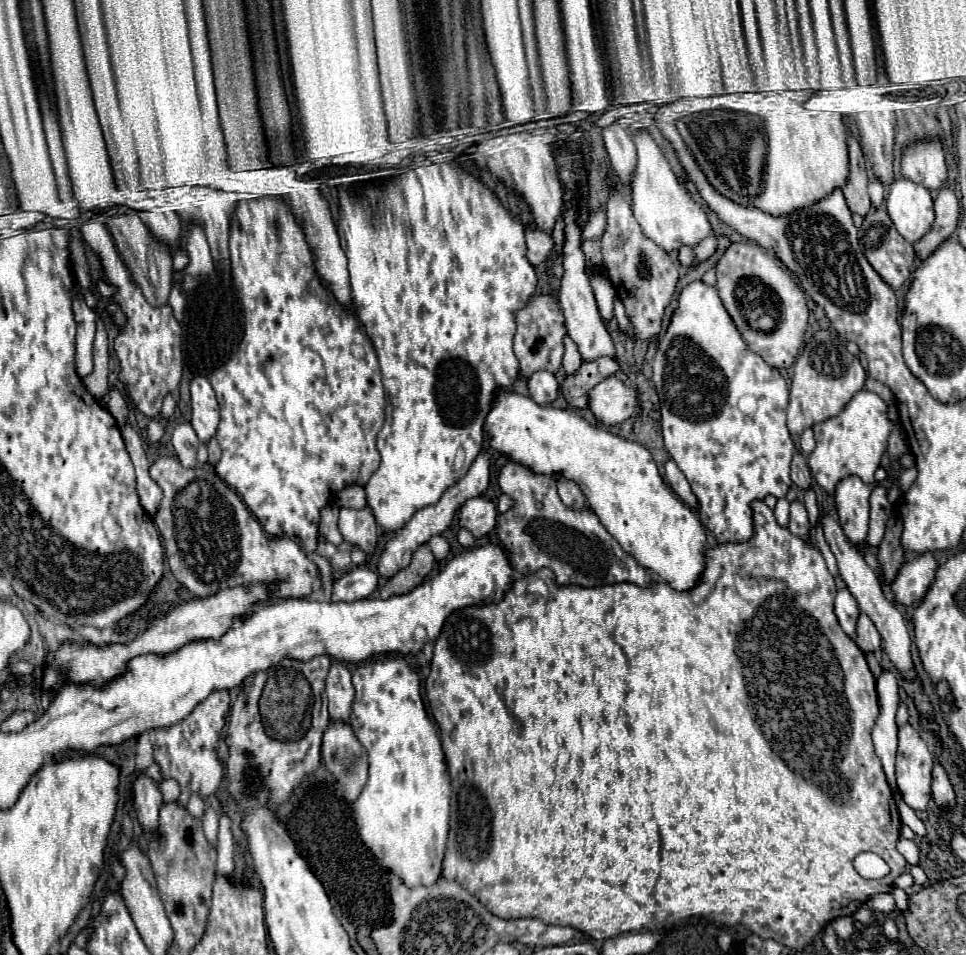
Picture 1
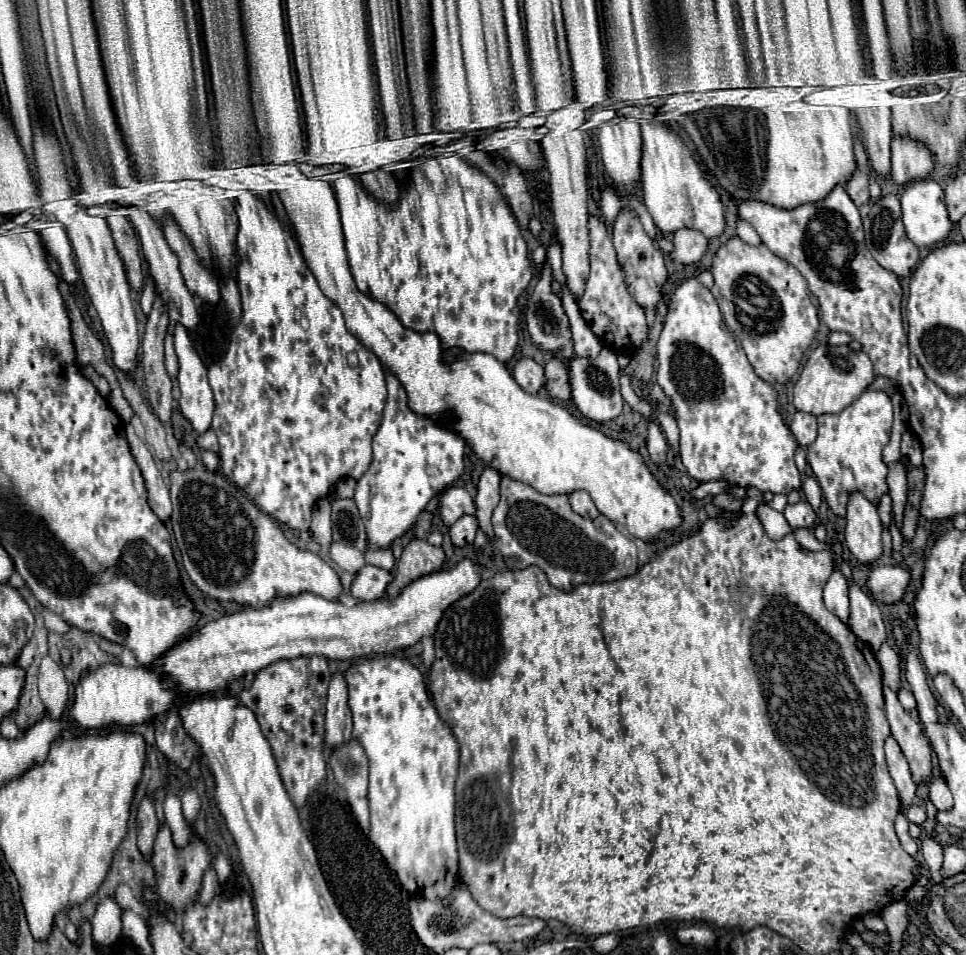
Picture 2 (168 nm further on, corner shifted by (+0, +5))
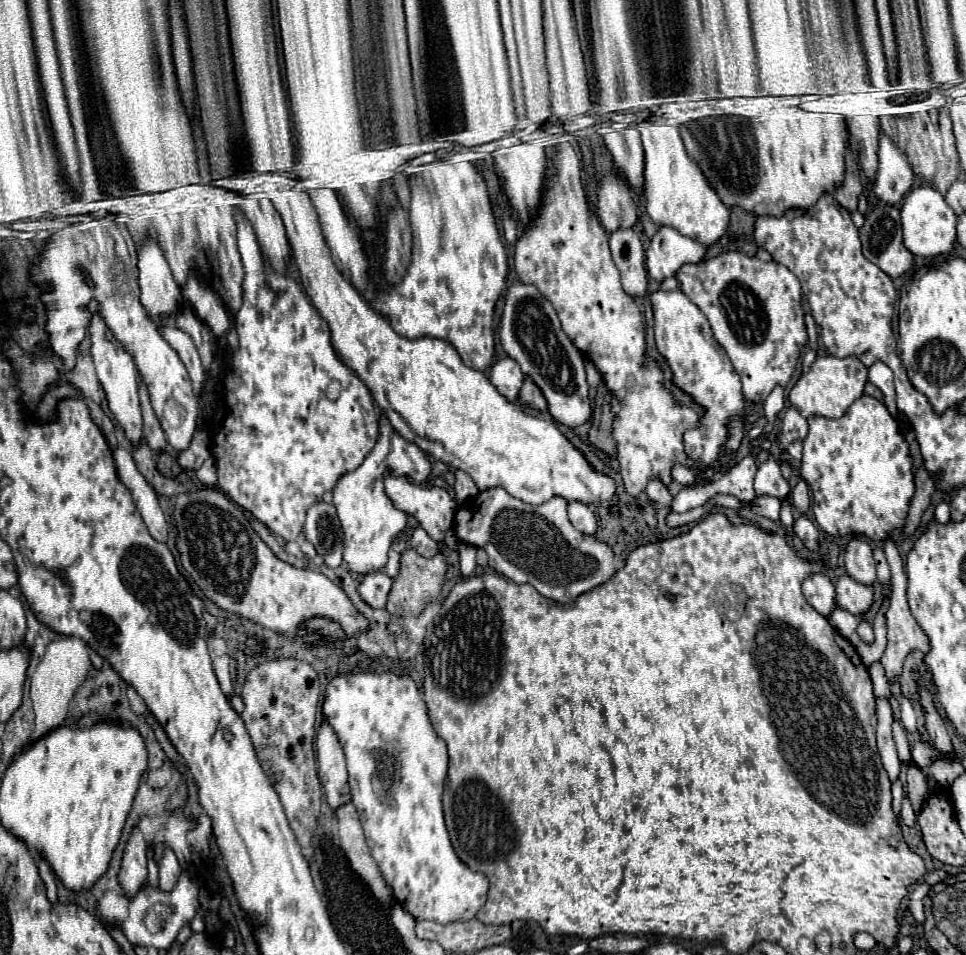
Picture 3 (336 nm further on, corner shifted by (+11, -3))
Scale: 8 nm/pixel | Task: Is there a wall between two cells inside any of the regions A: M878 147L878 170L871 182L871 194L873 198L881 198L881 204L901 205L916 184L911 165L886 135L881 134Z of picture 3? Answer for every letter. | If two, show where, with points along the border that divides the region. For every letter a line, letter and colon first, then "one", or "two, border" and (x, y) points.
A: one

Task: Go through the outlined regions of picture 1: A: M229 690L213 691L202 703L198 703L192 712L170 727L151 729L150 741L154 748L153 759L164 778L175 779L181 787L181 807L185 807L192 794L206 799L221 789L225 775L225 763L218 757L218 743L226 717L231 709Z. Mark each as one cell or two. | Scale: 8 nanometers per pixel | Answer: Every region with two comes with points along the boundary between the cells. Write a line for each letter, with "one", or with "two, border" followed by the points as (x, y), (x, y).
A: one

